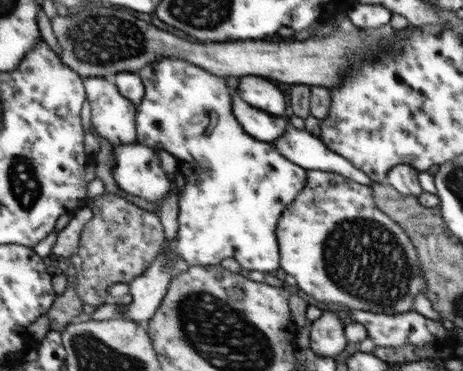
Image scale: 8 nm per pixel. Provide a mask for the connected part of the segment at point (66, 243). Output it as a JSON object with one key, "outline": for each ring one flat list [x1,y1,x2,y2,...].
{"outline":[[86,207,74,212,67,226,59,232,57,243,53,245,51,253,62,259,70,258,73,253,78,253,82,230,91,217,93,217,93,212]]}

